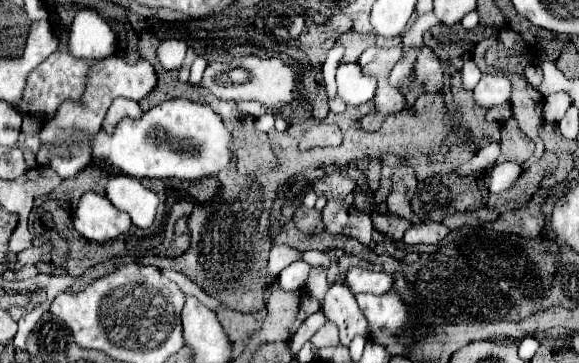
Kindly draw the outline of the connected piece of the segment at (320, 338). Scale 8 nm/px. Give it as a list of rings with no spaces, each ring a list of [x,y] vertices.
[[[333,322],[323,325],[311,339],[315,347],[337,347],[340,343],[339,330]]]

